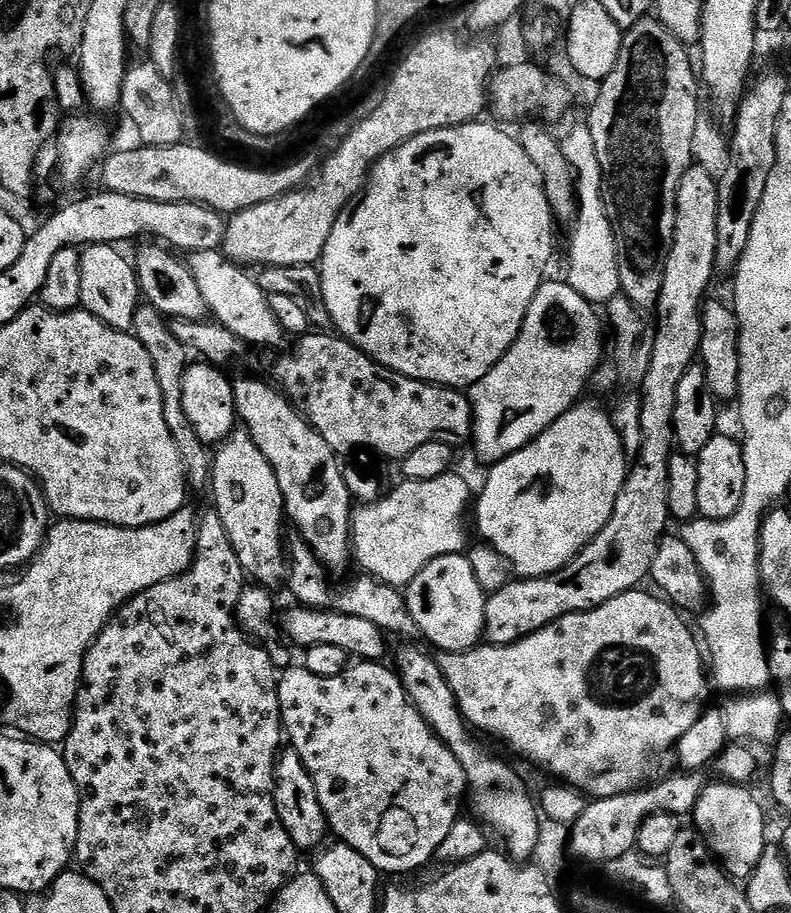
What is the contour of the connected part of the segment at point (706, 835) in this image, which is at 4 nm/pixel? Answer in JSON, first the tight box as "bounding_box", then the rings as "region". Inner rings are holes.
{"bounding_box":[694,782,764,882],"region":[[[727,782],[709,783],[698,798],[694,813],[695,831],[700,833],[721,868],[737,882],[747,881],[754,874],[762,858],[764,841],[764,812],[760,804],[748,793],[747,787]]]}

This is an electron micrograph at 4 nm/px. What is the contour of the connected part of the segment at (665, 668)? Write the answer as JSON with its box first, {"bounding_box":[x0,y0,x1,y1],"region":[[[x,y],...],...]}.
{"bounding_box":[438,591,710,800],"region":[[[644,591],[623,592],[610,598],[610,602],[602,602],[602,606],[591,608],[589,612],[566,614],[550,622],[542,630],[535,631],[534,634],[513,644],[485,643],[483,646],[471,648],[468,652],[449,652],[441,655],[438,660],[440,669],[444,671],[446,682],[465,720],[477,733],[489,732],[490,735],[497,736],[502,743],[509,744],[516,752],[521,752],[534,767],[541,768],[542,771],[552,775],[552,778],[567,784],[570,788],[578,789],[589,798],[598,800],[610,798],[623,792],[635,792],[637,788],[647,785],[653,779],[652,763],[663,752],[671,753],[682,738],[682,734],[686,734],[686,730],[690,730],[690,726],[698,722],[700,713],[705,707],[704,695],[707,694],[708,688],[710,692],[710,684],[706,679],[706,660],[702,655],[701,645],[694,632],[692,637],[691,630],[684,625],[685,617],[667,600],[659,595],[651,596]]]}

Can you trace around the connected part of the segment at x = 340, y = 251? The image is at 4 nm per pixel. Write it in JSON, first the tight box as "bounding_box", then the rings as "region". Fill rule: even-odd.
{"bounding_box":[318,122,556,390],"region":[[[473,122],[471,124],[459,124],[453,128],[439,128],[433,132],[426,134],[418,134],[414,138],[410,138],[404,144],[399,144],[393,152],[387,152],[376,164],[372,166],[371,173],[366,181],[366,187],[363,189],[362,195],[359,197],[360,205],[356,208],[356,213],[351,216],[351,211],[345,210],[338,214],[338,218],[334,222],[334,230],[330,230],[330,238],[326,242],[324,252],[318,261],[320,269],[320,277],[322,278],[322,294],[326,302],[326,310],[330,314],[332,324],[335,331],[344,339],[349,340],[352,345],[358,350],[365,352],[370,359],[375,360],[384,368],[394,370],[403,376],[409,376],[415,380],[425,380],[427,384],[438,384],[441,388],[454,388],[457,390],[471,389],[472,385],[476,384],[482,378],[486,378],[486,374],[490,374],[490,370],[496,365],[501,358],[506,354],[506,350],[510,350],[510,346],[520,337],[522,330],[522,322],[526,318],[526,314],[530,310],[530,306],[534,302],[534,294],[538,294],[540,285],[545,283],[546,277],[549,275],[548,263],[552,260],[552,251],[556,248],[556,230],[554,225],[554,217],[552,208],[547,201],[546,192],[543,190],[542,176],[538,174],[538,170],[531,162],[529,155],[521,146],[519,139],[515,135],[512,136],[503,127],[492,124],[480,124],[481,122]]]}

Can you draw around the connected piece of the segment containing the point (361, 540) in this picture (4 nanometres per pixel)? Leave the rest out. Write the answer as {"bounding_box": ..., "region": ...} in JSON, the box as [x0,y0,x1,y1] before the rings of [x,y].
{"bounding_box":[352,470,474,590],"region":[[[452,470],[426,482],[404,480],[391,492],[353,511],[352,551],[368,576],[400,590],[430,562],[467,549],[470,524],[464,519],[469,519],[474,492]]]}

